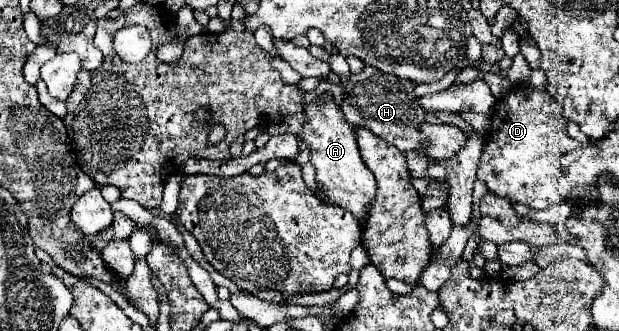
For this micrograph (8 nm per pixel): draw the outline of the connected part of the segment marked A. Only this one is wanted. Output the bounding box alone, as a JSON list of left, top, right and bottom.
[300,95,376,225]

